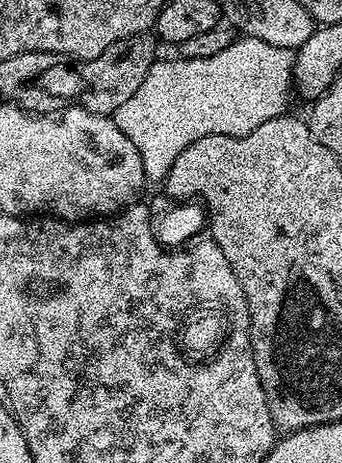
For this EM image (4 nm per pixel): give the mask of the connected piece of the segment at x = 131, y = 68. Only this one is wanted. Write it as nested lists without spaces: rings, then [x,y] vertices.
[[[151,34],[130,36],[113,42],[113,46],[109,46],[109,50],[105,50],[105,54],[92,60],[78,62],[72,62],[66,56],[58,56],[51,52],[51,62],[47,66],[43,66],[43,72],[39,70],[39,74],[43,74],[43,84],[39,86],[41,98],[60,96],[63,102],[73,102],[73,94],[75,94],[76,100],[78,96],[89,92],[89,111],[95,112],[99,116],[111,116],[121,106],[121,102],[129,102],[129,98],[133,98],[137,86],[141,86],[141,82],[145,82],[145,74],[149,74],[149,70],[157,63],[155,44],[157,45],[156,37]]]

